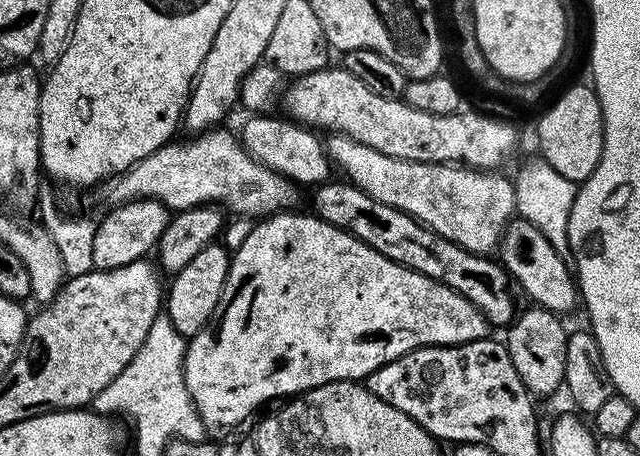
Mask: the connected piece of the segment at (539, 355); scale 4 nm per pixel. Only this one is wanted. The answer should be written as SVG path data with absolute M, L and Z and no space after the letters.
M540 307L528 308L514 316L507 329L509 334L504 334L503 340L509 349L511 363L515 363L515 371L519 371L519 379L523 379L530 393L538 398L549 397L565 383L569 333L558 314Z

